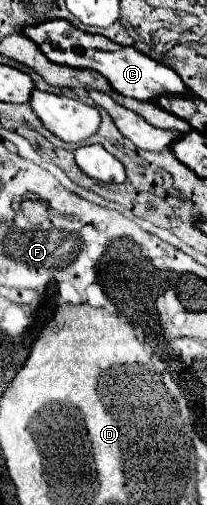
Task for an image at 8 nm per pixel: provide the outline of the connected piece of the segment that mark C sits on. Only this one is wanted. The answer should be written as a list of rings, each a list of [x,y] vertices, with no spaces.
[[[53,19],[35,27],[23,27],[23,35],[31,39],[43,51],[43,55],[47,55],[49,61],[75,69],[93,69],[101,73],[111,83],[111,87],[125,97],[133,97],[139,101],[153,101],[161,95],[191,93],[185,87],[185,83],[179,79],[179,75],[173,69],[165,67],[163,63],[149,59],[147,55],[135,51],[133,47],[117,45],[103,35],[83,33],[81,29],[73,27],[69,21]]]

